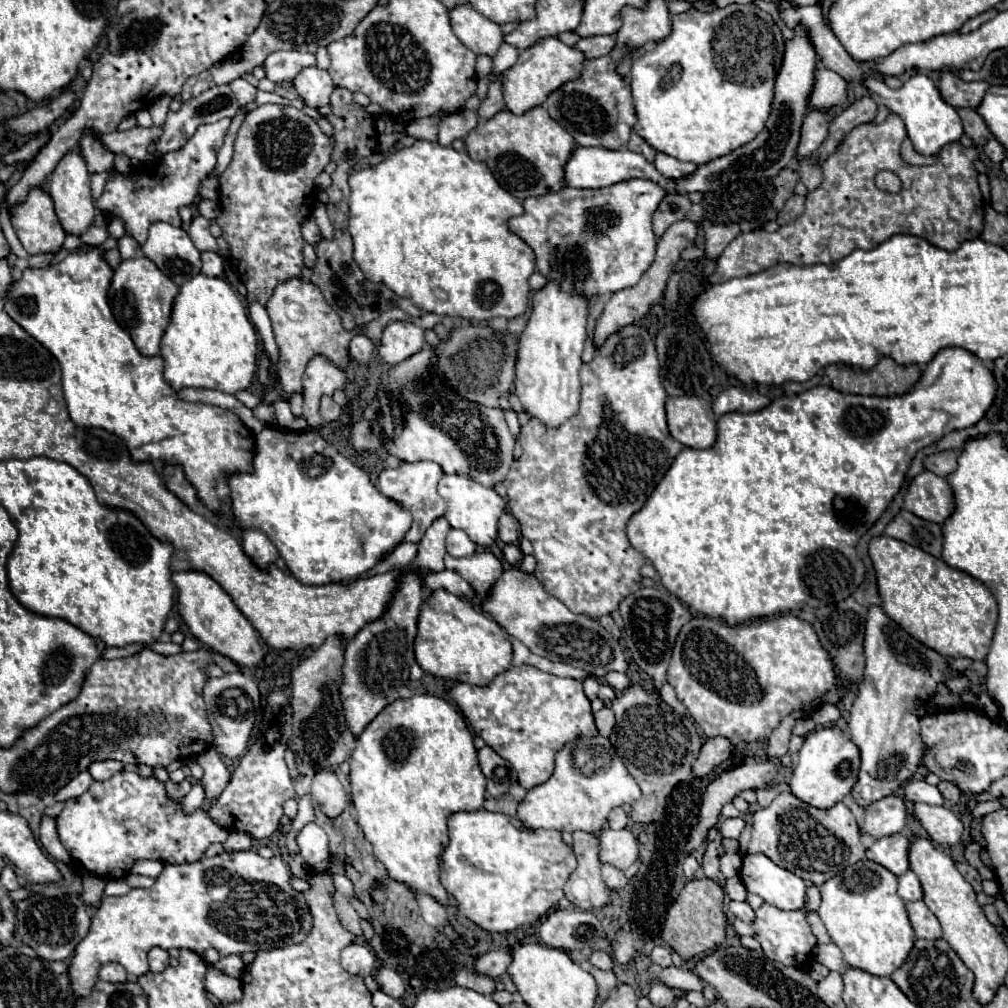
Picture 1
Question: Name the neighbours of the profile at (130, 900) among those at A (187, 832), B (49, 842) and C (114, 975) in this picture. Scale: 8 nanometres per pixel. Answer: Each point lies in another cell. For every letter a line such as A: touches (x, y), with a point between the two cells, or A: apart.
A: touches (183, 862)
B: apart
C: touches (113, 962)

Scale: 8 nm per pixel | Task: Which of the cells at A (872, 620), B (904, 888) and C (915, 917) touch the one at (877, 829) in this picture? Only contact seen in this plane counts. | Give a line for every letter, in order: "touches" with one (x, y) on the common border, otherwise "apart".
A: touches (879, 799)
B: apart
C: apart

